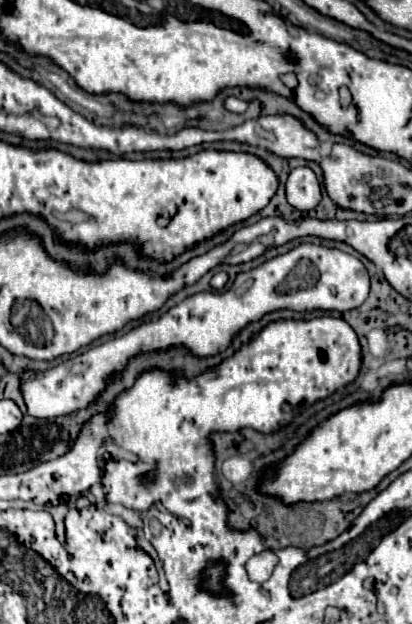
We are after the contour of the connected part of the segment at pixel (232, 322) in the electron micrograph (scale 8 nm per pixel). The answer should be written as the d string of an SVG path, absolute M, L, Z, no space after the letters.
M303 242L299 246L295 246L293 250L289 250L287 254L279 254L267 262L263 262L261 266L249 270L249 272L241 272L231 288L227 290L215 290L215 292L197 292L189 298L185 298L183 302L175 304L171 310L167 310L163 316L159 316L153 322L143 322L137 328L129 330L127 334L119 336L119 338L111 338L99 346L93 346L81 354L75 354L67 360L63 360L61 364L45 370L45 372L35 372L35 370L25 370L21 372L19 380L21 380L21 394L23 400L27 404L27 410L31 416L35 418L55 418L55 416L63 416L63 414L71 414L79 408L89 406L95 396L105 388L105 382L111 374L119 372L125 368L127 358L137 354L139 350L161 350L161 348L169 348L169 346L177 346L183 344L187 346L193 354L197 356L211 356L217 354L221 350L225 350L231 342L231 338L249 322L259 320L263 314L271 312L271 310L279 310L279 308L291 308L297 312L303 310L351 310L355 306L361 306L365 302L369 294L369 274L367 268L363 266L363 262L351 254L345 254L337 248L327 248L323 244L311 244L311 242Z

